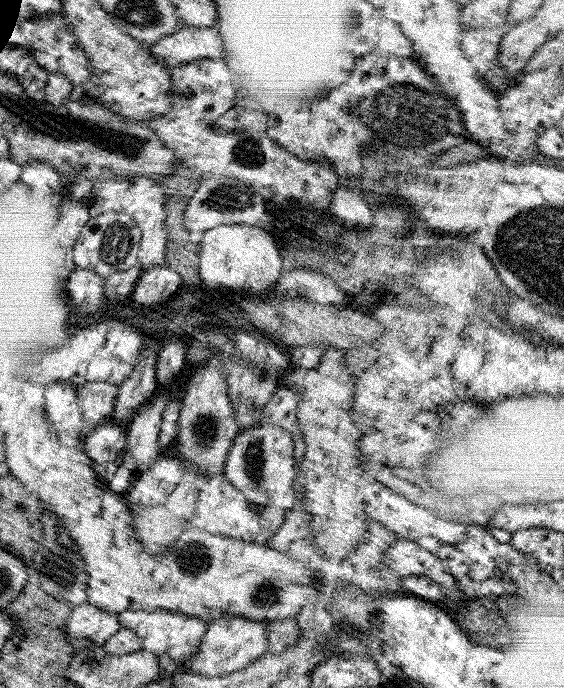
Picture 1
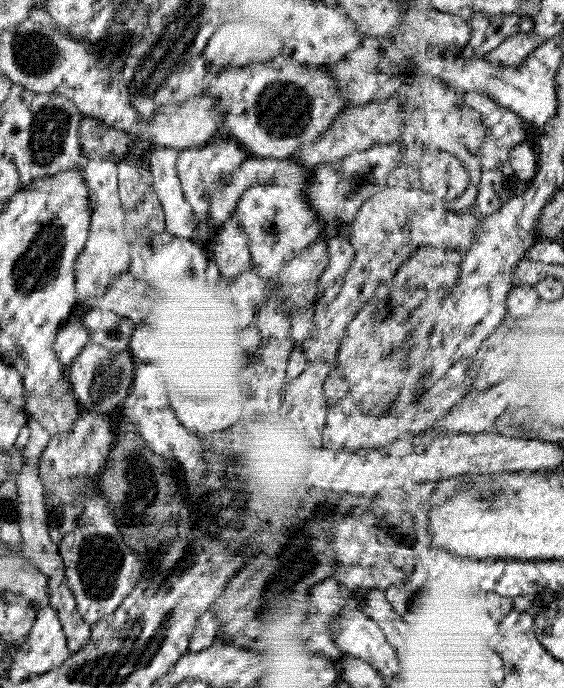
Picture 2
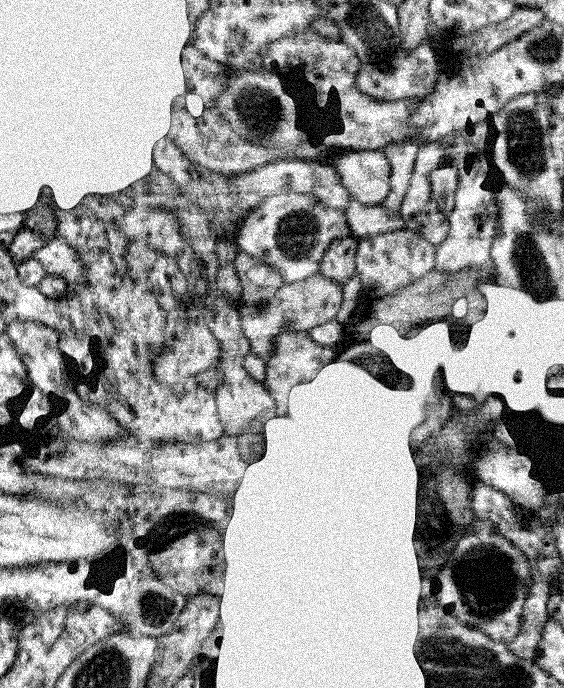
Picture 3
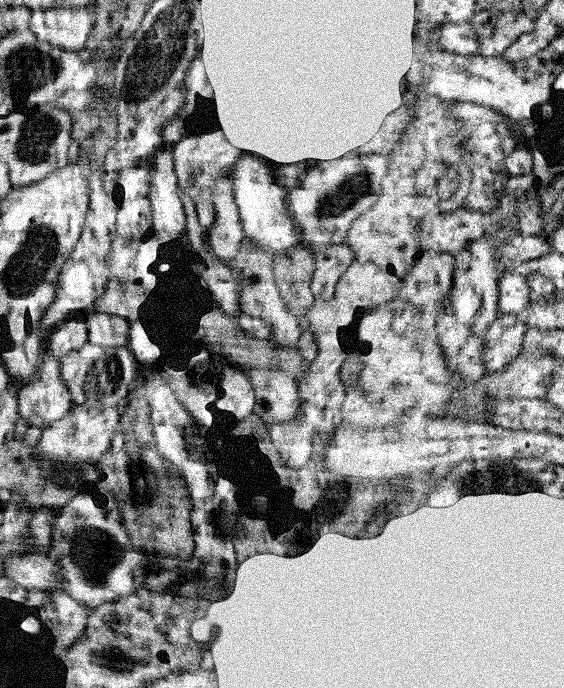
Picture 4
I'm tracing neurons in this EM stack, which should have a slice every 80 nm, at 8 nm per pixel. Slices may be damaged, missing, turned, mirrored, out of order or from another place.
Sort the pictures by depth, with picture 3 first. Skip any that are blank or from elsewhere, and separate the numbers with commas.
3, 2, 4, 1

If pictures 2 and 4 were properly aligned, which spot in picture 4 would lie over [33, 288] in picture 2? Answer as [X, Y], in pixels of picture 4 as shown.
[23, 297]

